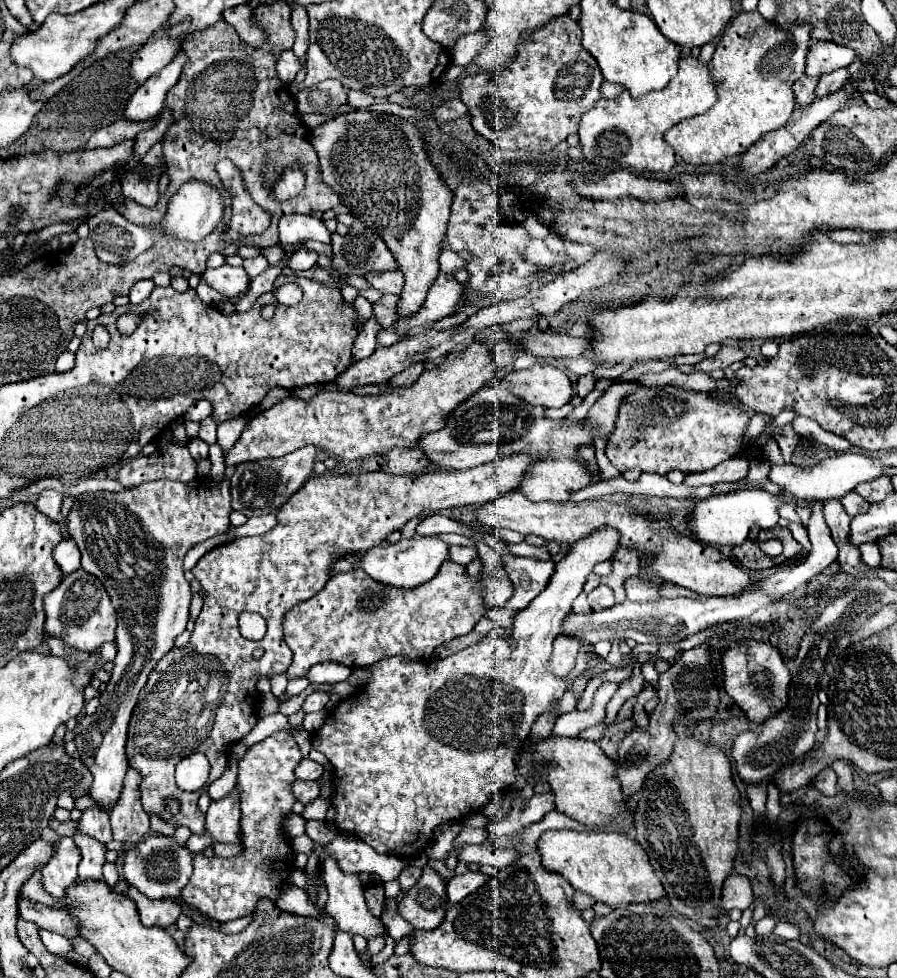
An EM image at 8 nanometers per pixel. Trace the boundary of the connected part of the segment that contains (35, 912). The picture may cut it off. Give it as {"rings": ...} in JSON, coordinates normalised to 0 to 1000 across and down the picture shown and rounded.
{"rings":[[[21,919],[21,938],[28,942],[37,942],[48,950],[61,952],[70,956],[77,964],[90,960],[93,956],[88,954],[88,942],[81,938],[75,929],[57,929],[52,925],[32,921],[32,919]]]}

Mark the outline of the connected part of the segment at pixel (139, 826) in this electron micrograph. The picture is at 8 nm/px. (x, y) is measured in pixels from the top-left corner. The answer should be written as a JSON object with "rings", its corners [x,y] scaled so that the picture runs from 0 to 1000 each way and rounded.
{"rings":[[[144,786],[137,803],[137,815],[133,817],[133,823],[128,823],[128,829],[122,831],[126,858],[133,862],[155,862],[168,850],[166,835],[159,831],[153,805],[155,790]]]}

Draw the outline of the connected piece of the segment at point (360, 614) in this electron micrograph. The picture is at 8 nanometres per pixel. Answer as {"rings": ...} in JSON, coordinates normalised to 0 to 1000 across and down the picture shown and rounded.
{"rings":[[[496,574],[494,582],[489,582],[489,586],[480,594],[476,594],[463,602],[443,602],[436,598],[427,598],[427,596],[409,590],[409,586],[405,586],[405,584],[378,586],[378,588],[369,590],[365,594],[365,598],[360,600],[360,604],[356,604],[351,610],[342,612],[333,621],[324,623],[324,627],[320,627],[320,631],[315,635],[318,655],[320,655],[322,664],[327,666],[327,678],[320,684],[320,692],[322,694],[340,692],[342,684],[347,680],[365,676],[365,674],[371,674],[373,678],[380,678],[391,684],[411,682],[411,680],[420,678],[423,674],[436,672],[436,670],[449,670],[458,676],[478,674],[480,668],[485,666],[485,662],[489,662],[507,651],[521,649],[530,641],[530,637],[543,627],[538,608],[541,608],[538,592],[523,590],[521,582],[505,574]]]}

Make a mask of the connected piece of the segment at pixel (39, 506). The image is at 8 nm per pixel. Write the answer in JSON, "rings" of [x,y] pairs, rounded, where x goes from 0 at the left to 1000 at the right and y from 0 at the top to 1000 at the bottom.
{"rings":[[[48,502],[43,506],[43,510],[39,512],[39,520],[43,525],[52,527],[55,531],[64,533],[66,539],[68,539],[68,549],[77,551],[77,543],[75,543],[75,537],[70,533],[70,527],[68,527],[68,516],[70,516],[70,506],[64,504],[64,502]]]}

